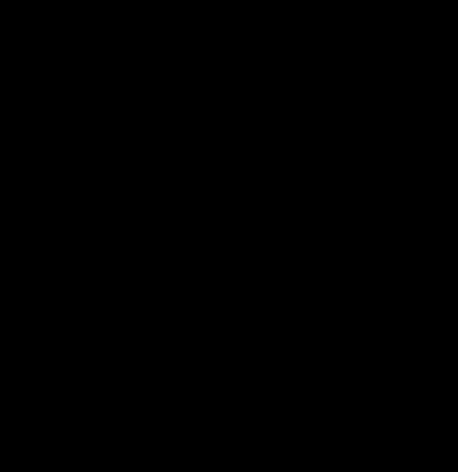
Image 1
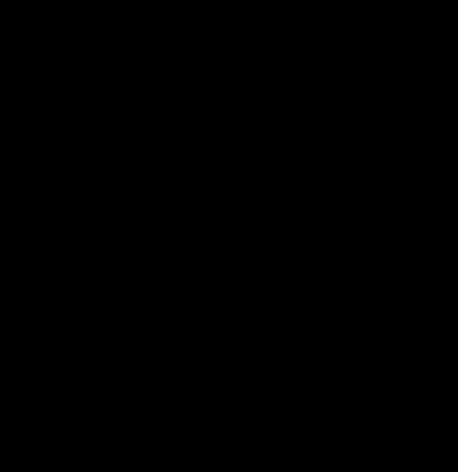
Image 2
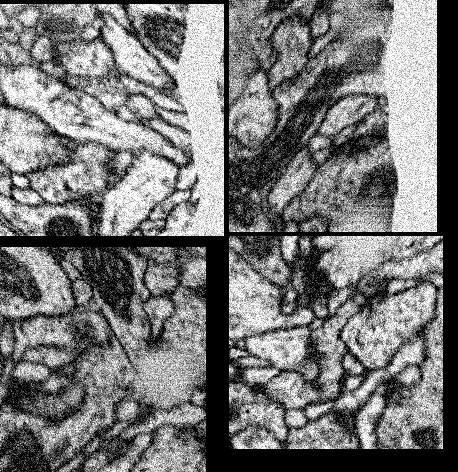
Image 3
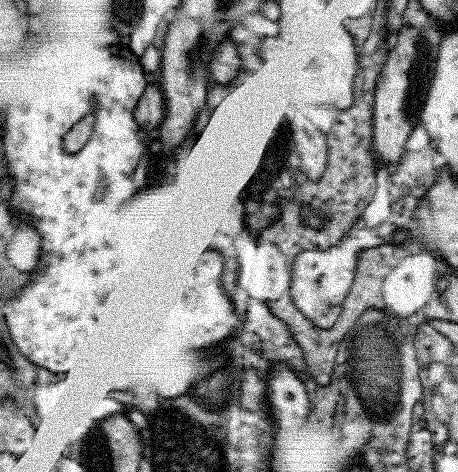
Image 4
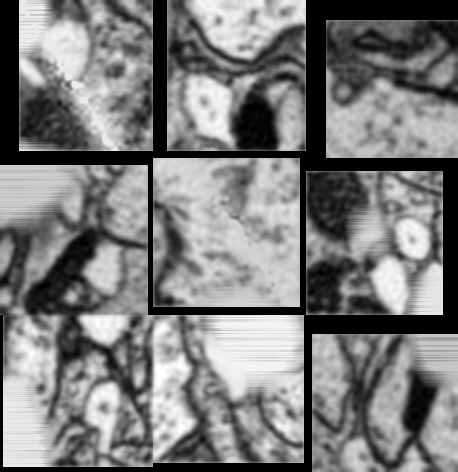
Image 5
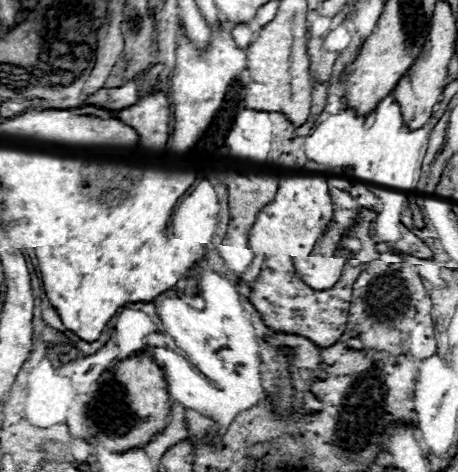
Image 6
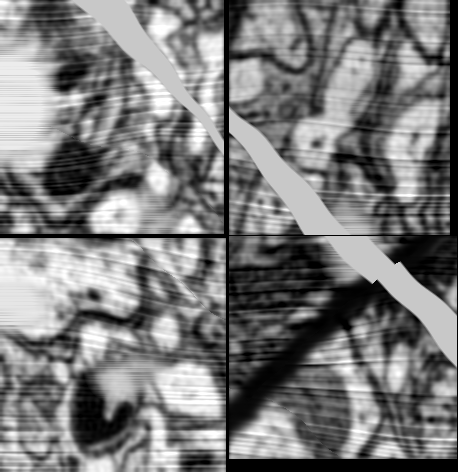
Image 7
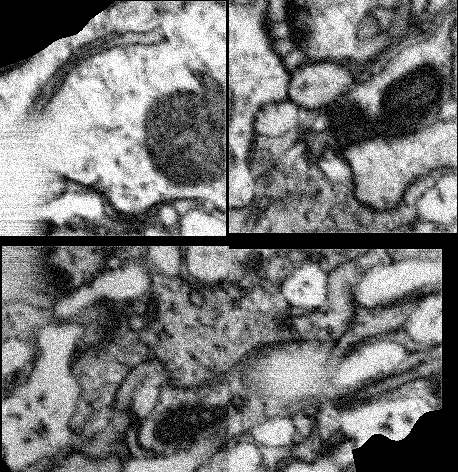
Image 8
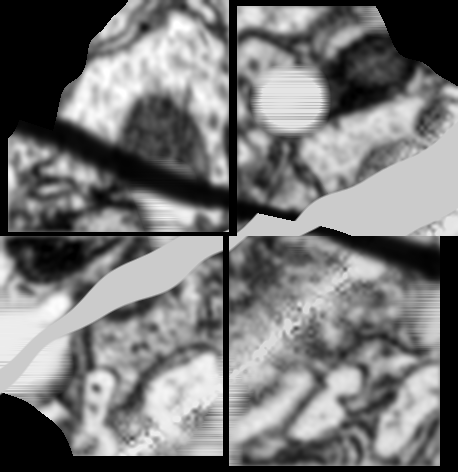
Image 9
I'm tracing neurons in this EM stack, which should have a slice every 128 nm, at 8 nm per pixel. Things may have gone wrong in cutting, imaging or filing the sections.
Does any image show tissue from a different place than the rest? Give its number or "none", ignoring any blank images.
3

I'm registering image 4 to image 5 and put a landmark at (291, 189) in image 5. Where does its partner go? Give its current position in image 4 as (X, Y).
(145, 176)

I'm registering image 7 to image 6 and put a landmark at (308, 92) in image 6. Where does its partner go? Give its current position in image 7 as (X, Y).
(314, 30)

